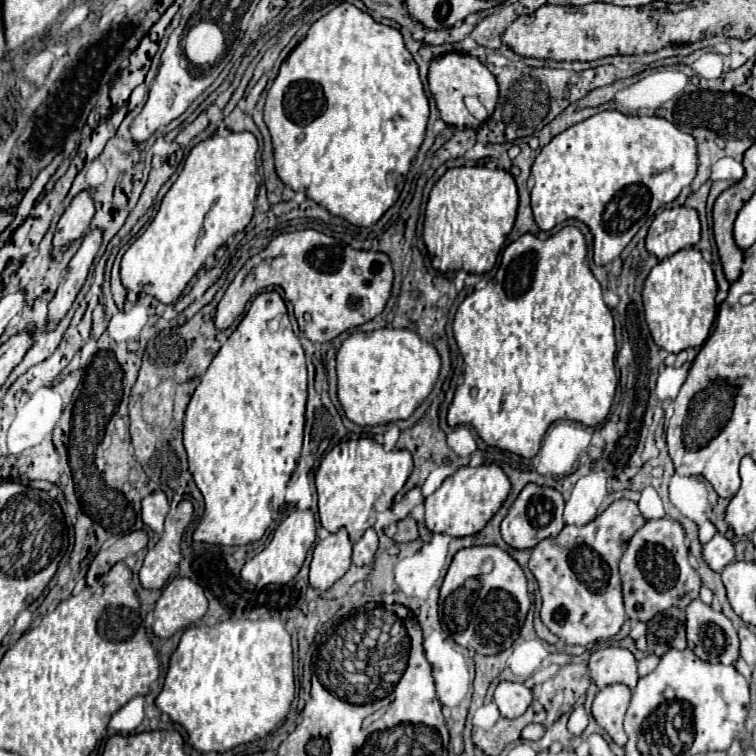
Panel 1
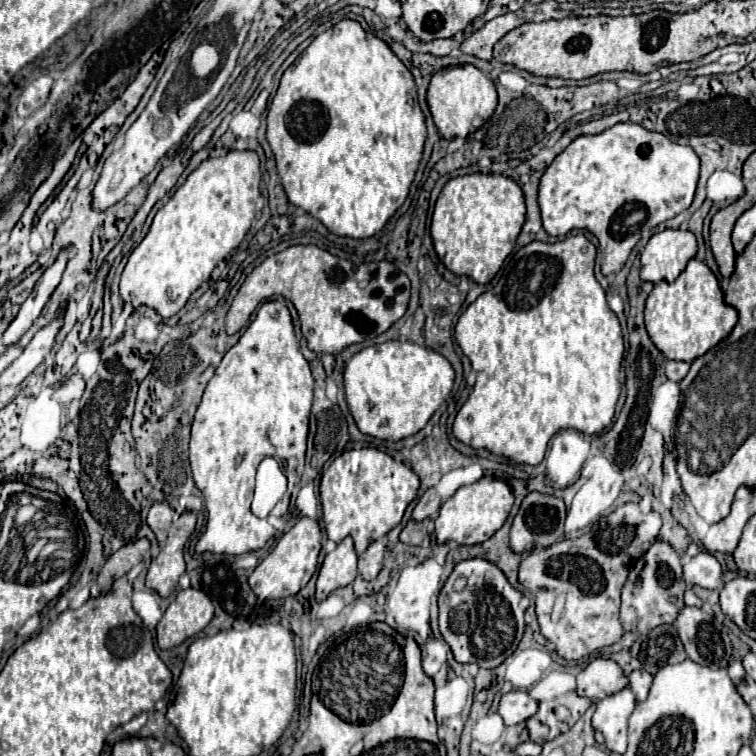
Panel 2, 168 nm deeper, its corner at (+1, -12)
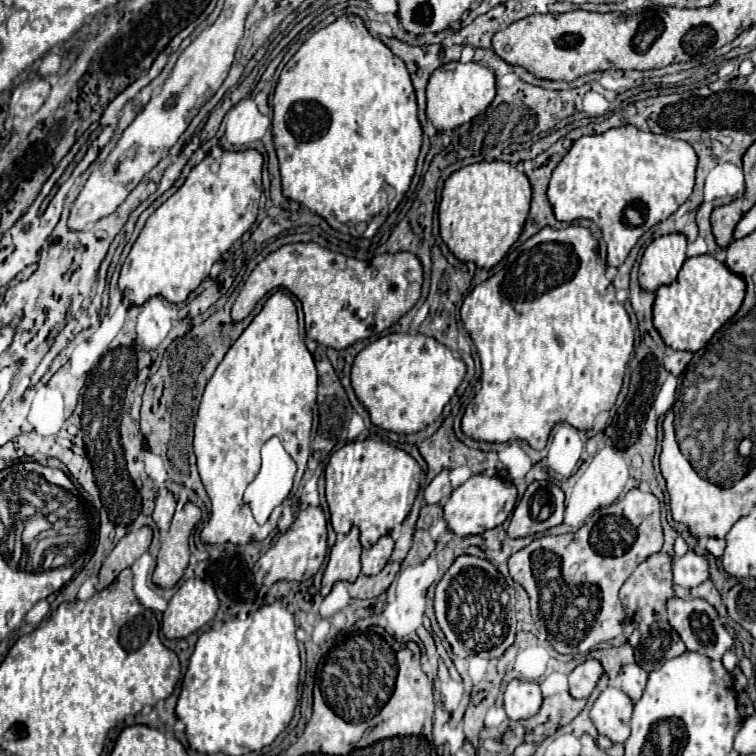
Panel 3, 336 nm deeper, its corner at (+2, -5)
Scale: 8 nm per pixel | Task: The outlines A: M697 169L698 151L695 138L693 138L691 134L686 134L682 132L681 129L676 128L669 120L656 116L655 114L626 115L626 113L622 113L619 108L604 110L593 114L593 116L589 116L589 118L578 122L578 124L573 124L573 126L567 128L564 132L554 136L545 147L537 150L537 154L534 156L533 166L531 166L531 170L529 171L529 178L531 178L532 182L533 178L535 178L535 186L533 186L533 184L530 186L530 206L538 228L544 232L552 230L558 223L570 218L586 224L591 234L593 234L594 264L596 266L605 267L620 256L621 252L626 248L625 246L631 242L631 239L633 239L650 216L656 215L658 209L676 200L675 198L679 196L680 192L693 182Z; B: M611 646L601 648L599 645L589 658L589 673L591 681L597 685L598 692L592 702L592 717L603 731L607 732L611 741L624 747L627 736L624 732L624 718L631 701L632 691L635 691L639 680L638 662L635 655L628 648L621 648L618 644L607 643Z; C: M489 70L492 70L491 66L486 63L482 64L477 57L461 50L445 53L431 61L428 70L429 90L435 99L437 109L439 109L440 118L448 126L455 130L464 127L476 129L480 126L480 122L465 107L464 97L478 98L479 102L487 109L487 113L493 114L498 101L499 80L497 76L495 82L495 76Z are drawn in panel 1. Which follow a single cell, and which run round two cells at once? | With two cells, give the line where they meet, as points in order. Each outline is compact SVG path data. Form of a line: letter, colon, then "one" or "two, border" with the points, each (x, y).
A: one
B: two, border (598, 689), (605, 685), (622, 683), (631, 691)
C: one

